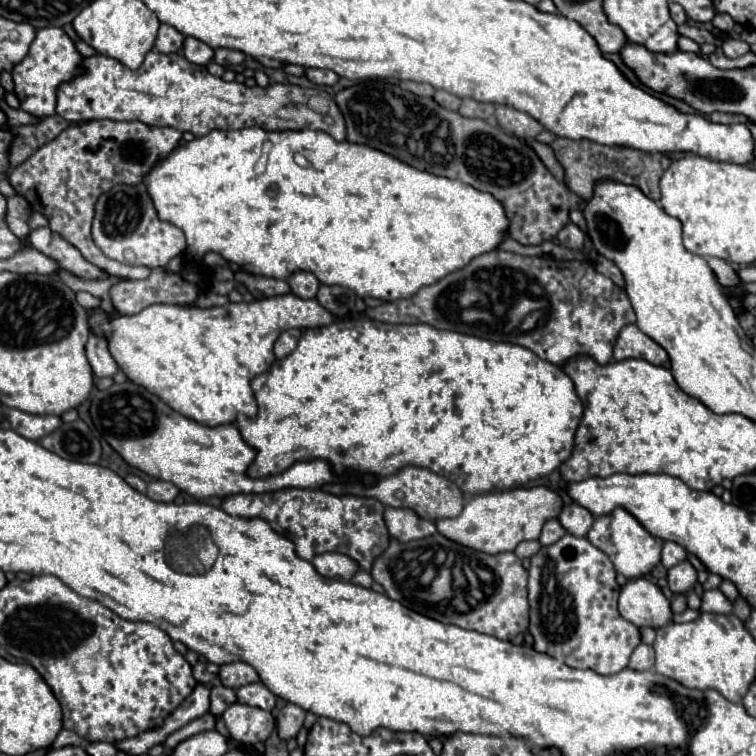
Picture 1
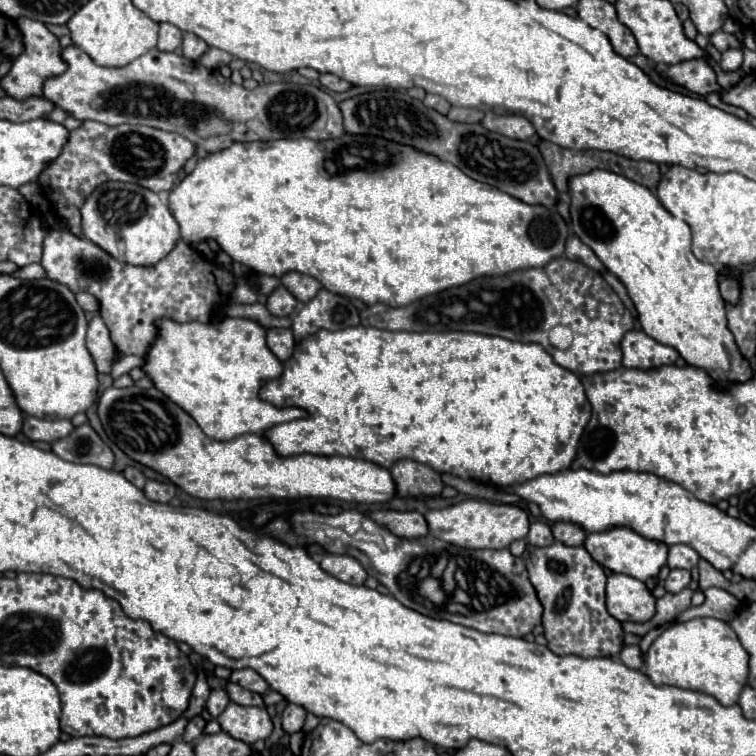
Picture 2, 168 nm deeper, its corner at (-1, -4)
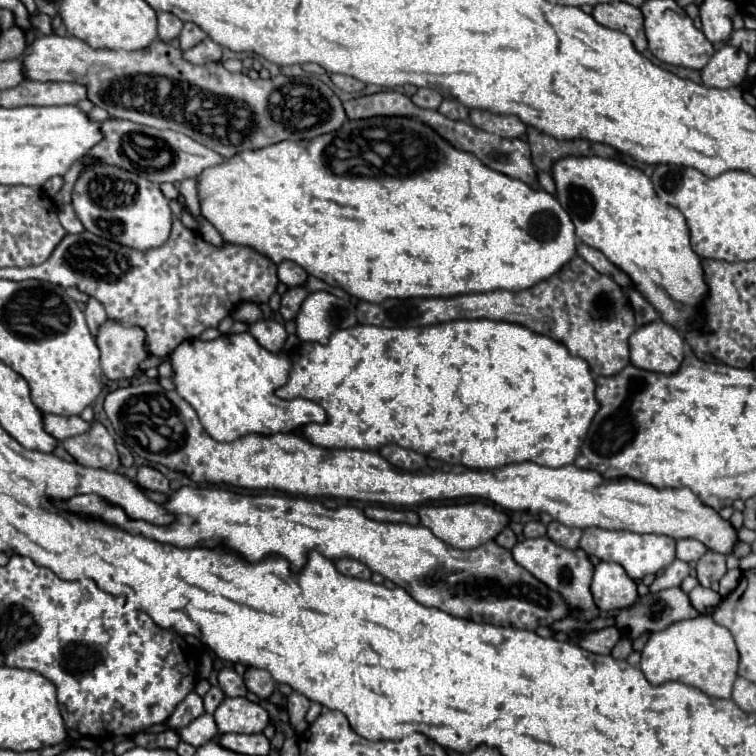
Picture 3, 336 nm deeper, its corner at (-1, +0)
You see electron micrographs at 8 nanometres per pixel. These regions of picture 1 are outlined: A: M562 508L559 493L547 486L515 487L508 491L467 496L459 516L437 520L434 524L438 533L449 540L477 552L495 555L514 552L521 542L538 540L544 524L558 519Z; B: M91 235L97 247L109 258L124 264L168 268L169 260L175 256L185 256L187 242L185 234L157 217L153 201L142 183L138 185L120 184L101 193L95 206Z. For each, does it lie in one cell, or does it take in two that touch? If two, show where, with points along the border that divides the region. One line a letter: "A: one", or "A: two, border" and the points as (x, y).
A: one
B: one

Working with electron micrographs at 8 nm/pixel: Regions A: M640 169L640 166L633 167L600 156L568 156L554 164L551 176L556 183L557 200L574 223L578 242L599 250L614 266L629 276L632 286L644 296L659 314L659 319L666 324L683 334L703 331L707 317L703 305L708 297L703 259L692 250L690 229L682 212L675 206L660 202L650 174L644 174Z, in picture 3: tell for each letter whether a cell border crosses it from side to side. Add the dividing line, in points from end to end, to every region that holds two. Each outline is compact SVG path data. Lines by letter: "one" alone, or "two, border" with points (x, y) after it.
A: one

